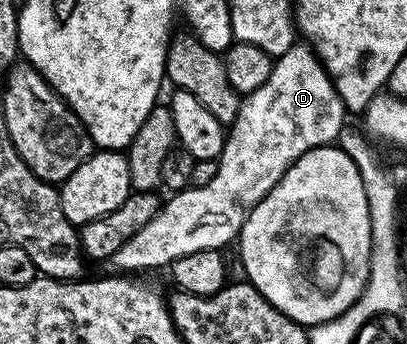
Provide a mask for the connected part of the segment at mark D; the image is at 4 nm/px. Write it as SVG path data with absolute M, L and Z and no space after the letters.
M304 43L292 45L290 51L286 51L281 57L275 58L270 79L266 79L266 83L262 83L262 87L258 87L258 91L247 94L247 96L241 100L238 115L232 120L232 124L227 130L224 138L224 149L221 151L216 161L216 174L214 175L214 179L210 179L210 183L206 183L205 185L192 185L189 188L173 192L171 196L169 196L172 198L170 198L169 201L167 198L167 200L161 204L158 215L154 215L154 219L150 219L150 223L146 223L146 227L142 227L142 231L138 231L126 243L122 243L122 247L110 259L110 265L116 268L113 270L136 271L132 269L160 269L163 265L165 268L171 266L173 261L182 259L182 255L194 255L194 251L210 251L211 249L223 250L225 248L224 245L230 244L231 241L233 244L233 242L239 238L240 228L242 228L244 221L250 215L250 211L280 182L284 172L288 170L298 158L302 155L306 155L306 151L317 149L323 145L331 145L339 138L340 132L346 127L344 117L346 118L346 110L342 99L338 95L338 91L334 87L332 76L324 70L324 64L320 62L320 58L317 57L315 51Z

